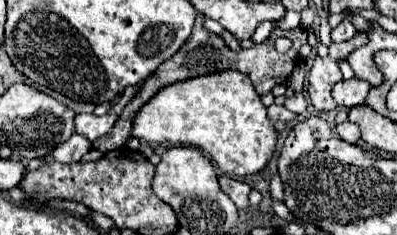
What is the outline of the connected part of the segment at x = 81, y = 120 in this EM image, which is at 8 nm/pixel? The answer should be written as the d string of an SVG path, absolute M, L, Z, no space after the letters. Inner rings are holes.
M125 96L125 102L123 102L123 104L119 102L117 106L113 106L105 116L77 114L77 118L75 118L75 130L77 130L77 134L85 136L85 138L91 140L91 142L97 140L99 136L105 136L105 134L113 128L113 124L117 122L117 118L119 118L119 114L123 112L127 100L129 100L129 96Z

